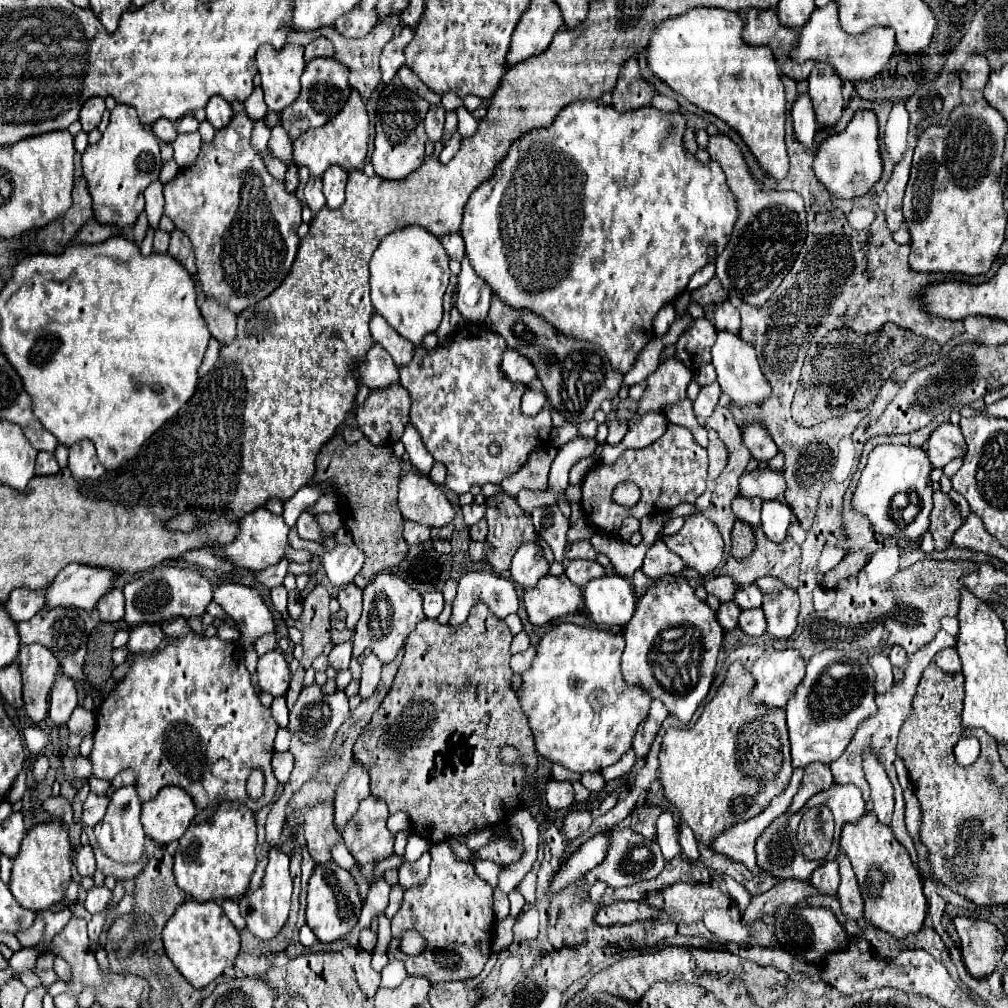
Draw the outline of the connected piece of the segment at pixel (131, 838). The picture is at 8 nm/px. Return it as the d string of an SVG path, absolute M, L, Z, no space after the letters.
M134 785L122 787L122 789L114 791L114 795L110 797L110 807L106 809L104 819L94 827L96 845L102 849L102 853L106 857L110 857L116 863L128 865L128 863L134 863L142 857L146 835L144 835L144 829L142 829L142 823L140 823L140 807L142 807L142 803L136 795Z

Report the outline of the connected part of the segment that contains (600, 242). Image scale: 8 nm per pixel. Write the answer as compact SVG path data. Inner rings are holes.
M584 99L584 101L574 101L566 109L562 109L550 127L522 135L510 147L506 159L496 167L492 179L482 183L474 191L474 195L470 195L464 207L460 233L466 243L466 257L470 265L474 265L476 275L482 275L482 279L486 279L494 295L498 295L498 299L502 297L506 305L514 309L534 311L540 319L562 331L566 337L584 339L602 347L612 367L618 373L626 375L634 367L644 347L654 339L652 323L658 311L664 305L672 303L676 297L680 297L692 275L698 273L702 267L706 267L706 247L710 243L718 245L718 253L726 249L730 235L734 231L734 223L738 221L738 201L734 199L734 193L726 183L726 175L722 175L722 167L718 167L718 163L714 163L712 159L708 163L700 163L696 155L684 147L684 131L686 131L686 119L680 111L666 113L646 105L622 113L616 111L612 105L604 105L602 101ZM670 125L674 125L672 135L668 133Z

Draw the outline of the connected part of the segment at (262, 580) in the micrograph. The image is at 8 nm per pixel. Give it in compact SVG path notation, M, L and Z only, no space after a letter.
M282 559L278 565L254 573L254 577L256 577L256 581L258 581L262 587L274 589L274 587L280 587L280 585L282 585L282 581L284 581L284 577L286 577L286 569L288 569L288 559Z

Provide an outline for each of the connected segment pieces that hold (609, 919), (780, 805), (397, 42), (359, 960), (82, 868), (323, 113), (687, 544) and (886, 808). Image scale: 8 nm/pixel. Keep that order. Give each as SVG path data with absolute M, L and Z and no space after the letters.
M618 901L608 907L598 909L596 921L600 925L614 925L614 923L636 923L642 919L656 919L660 915L658 909L642 905L642 903L632 903L632 901Z
M794 769L794 775L790 779L790 785L786 787L784 793L780 793L778 797L772 799L770 807L766 811L762 811L760 815L744 821L744 823L738 823L734 825L732 829L726 829L714 843L712 843L712 851L718 853L718 855L724 855L732 861L740 861L744 863L750 871L758 871L758 865L756 865L756 851L754 851L754 843L758 841L758 835L762 831L766 831L766 827L770 827L770 823L780 817L792 797L798 793L800 789L800 781L802 781L802 775L804 771L802 769Z
M402 27L398 35L390 43L386 43L382 55L380 55L380 71L382 71L382 81L390 83L390 79L396 75L396 71L404 65L404 47L410 43L414 37L414 31L410 27Z
M360 951L358 957L356 957L356 965L354 965L354 971L356 971L356 979L358 979L358 985L364 993L366 999L374 999L378 987L380 987L380 973L376 973L370 965L372 961L372 955L366 953L366 951Z
M84 845L78 853L76 853L76 869L80 873L80 877L94 877L96 871L96 861L94 861L94 853L90 845Z
M312 59L310 63L306 63L304 75L302 75L302 91L298 99L280 113L282 125L286 127L292 141L296 141L308 129L326 125L346 105L350 95L348 75L350 75L350 69L342 67L342 63L338 63L336 59Z
M706 515L686 517L686 525L678 533L666 535L664 543L702 577L710 575L722 561L722 535Z
M864 753L864 773L870 783L870 799L874 803L874 813L882 825L890 825L892 813L894 813L894 795L892 795L892 783L880 765L880 761L872 753Z

